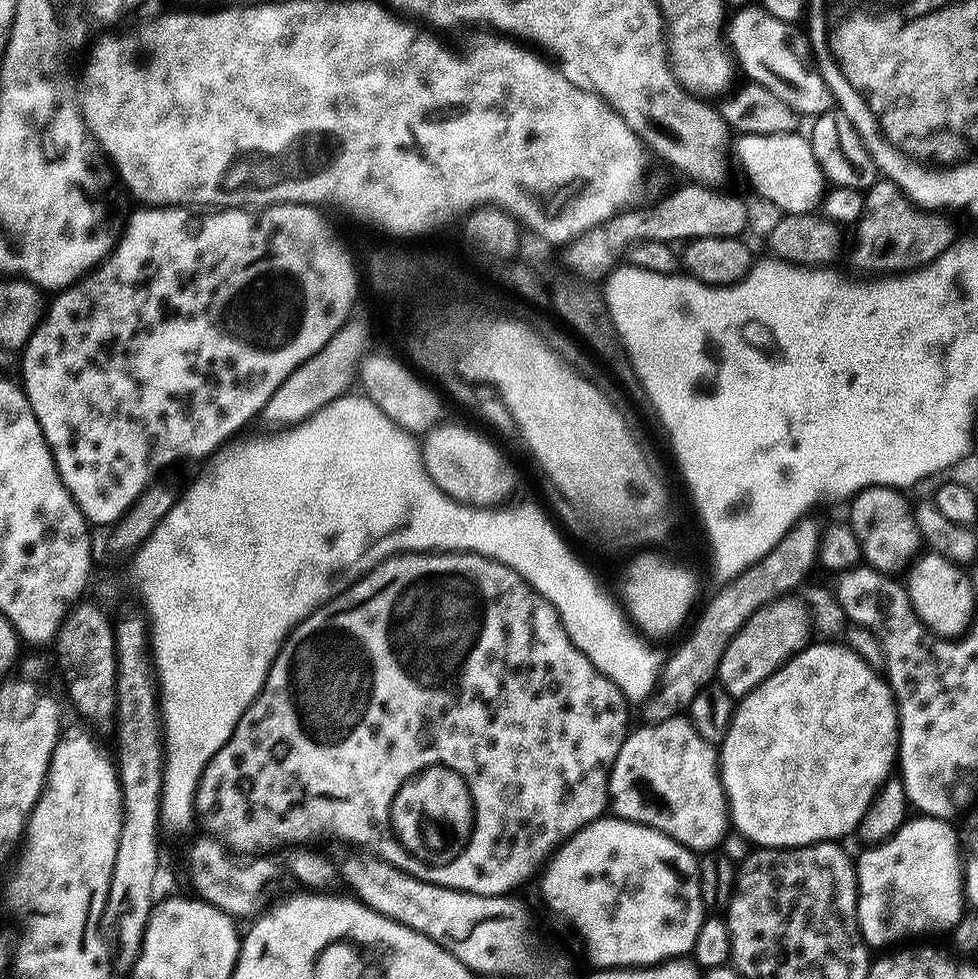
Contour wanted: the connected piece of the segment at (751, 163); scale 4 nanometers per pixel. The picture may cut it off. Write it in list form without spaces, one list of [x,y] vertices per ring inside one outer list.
[[[783,132],[769,136],[737,135],[736,160],[748,175],[752,188],[764,200],[769,200],[781,213],[802,216],[813,211],[821,203],[826,191],[824,172],[814,158],[807,139],[796,132]]]

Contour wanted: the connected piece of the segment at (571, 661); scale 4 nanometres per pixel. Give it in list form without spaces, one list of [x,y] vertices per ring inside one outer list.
[[[405,552],[389,556],[371,568],[365,576],[361,576],[317,612],[311,612],[289,632],[287,640],[280,646],[280,653],[268,667],[268,677],[260,687],[259,694],[234,726],[228,741],[204,767],[200,784],[196,787],[194,808],[199,815],[201,812],[208,816],[211,835],[233,850],[264,850],[267,844],[300,846],[308,842],[306,840],[311,836],[320,836],[323,832],[358,846],[366,846],[368,827],[376,822],[376,818],[385,820],[384,808],[388,808],[388,800],[392,800],[396,784],[400,784],[408,772],[416,772],[420,764],[436,764],[436,760],[444,760],[444,764],[460,768],[460,772],[472,780],[480,820],[488,820],[488,816],[492,816],[492,820],[500,820],[500,816],[512,816],[512,820],[516,820],[512,828],[504,824],[504,836],[500,836],[500,824],[492,824],[492,828],[488,828],[488,824],[480,824],[480,828],[476,828],[472,848],[468,848],[468,852],[464,852],[464,856],[460,856],[452,868],[440,868],[444,887],[473,892],[475,896],[500,898],[508,894],[511,888],[526,883],[536,867],[538,870],[575,832],[581,832],[588,824],[605,815],[610,804],[608,773],[630,731],[628,707],[630,704],[622,689],[600,673],[590,658],[586,658],[586,654],[574,646],[552,603],[534,591],[515,570],[477,552]]]

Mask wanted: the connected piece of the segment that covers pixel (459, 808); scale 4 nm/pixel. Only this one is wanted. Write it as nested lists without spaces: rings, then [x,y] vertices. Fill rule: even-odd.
[[[434,770],[400,794],[400,798],[394,804],[394,819],[391,823],[400,828],[408,824],[404,836],[410,840],[410,850],[418,850],[418,856],[424,856],[426,850],[432,846],[446,846],[448,842],[454,842],[458,832],[462,832],[464,838],[468,820],[470,820],[470,804],[466,800],[466,790],[462,788],[460,780],[444,770]],[[431,820],[432,832],[428,829]]]

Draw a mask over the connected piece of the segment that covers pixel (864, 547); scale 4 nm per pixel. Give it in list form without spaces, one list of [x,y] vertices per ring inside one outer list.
[[[877,486],[863,488],[851,497],[847,523],[860,543],[860,550],[867,567],[885,574],[907,569],[917,555],[916,547],[922,544],[920,532],[916,528],[910,504],[903,500],[901,493],[894,488]]]

